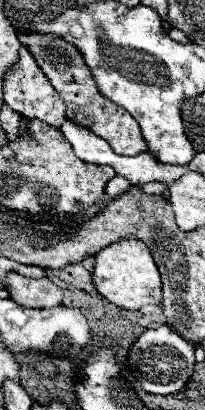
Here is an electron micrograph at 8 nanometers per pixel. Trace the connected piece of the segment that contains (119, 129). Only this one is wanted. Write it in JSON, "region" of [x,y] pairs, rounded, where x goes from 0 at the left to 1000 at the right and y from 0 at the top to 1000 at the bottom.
{"region":[[[83,78],[83,88],[93,88],[102,107],[151,127],[151,137],[171,141],[171,151],[190,156],[210,180],[239,190],[259,215],[317,244],[327,288],[346,298],[395,302],[395,307],[434,312],[444,322],[463,322],[473,332],[493,332],[512,346],[532,346],[532,356],[571,376],[688,376],[688,371],[707,371],[717,356],[698,356],[698,332],[678,322],[678,307],[659,302],[659,293],[629,283],[620,268],[600,268],[580,254],[561,254],[532,239],[502,239],[483,229],[434,161],[415,156],[395,127],[356,107],[317,102],[298,88],[268,88],[268,83]]]}

